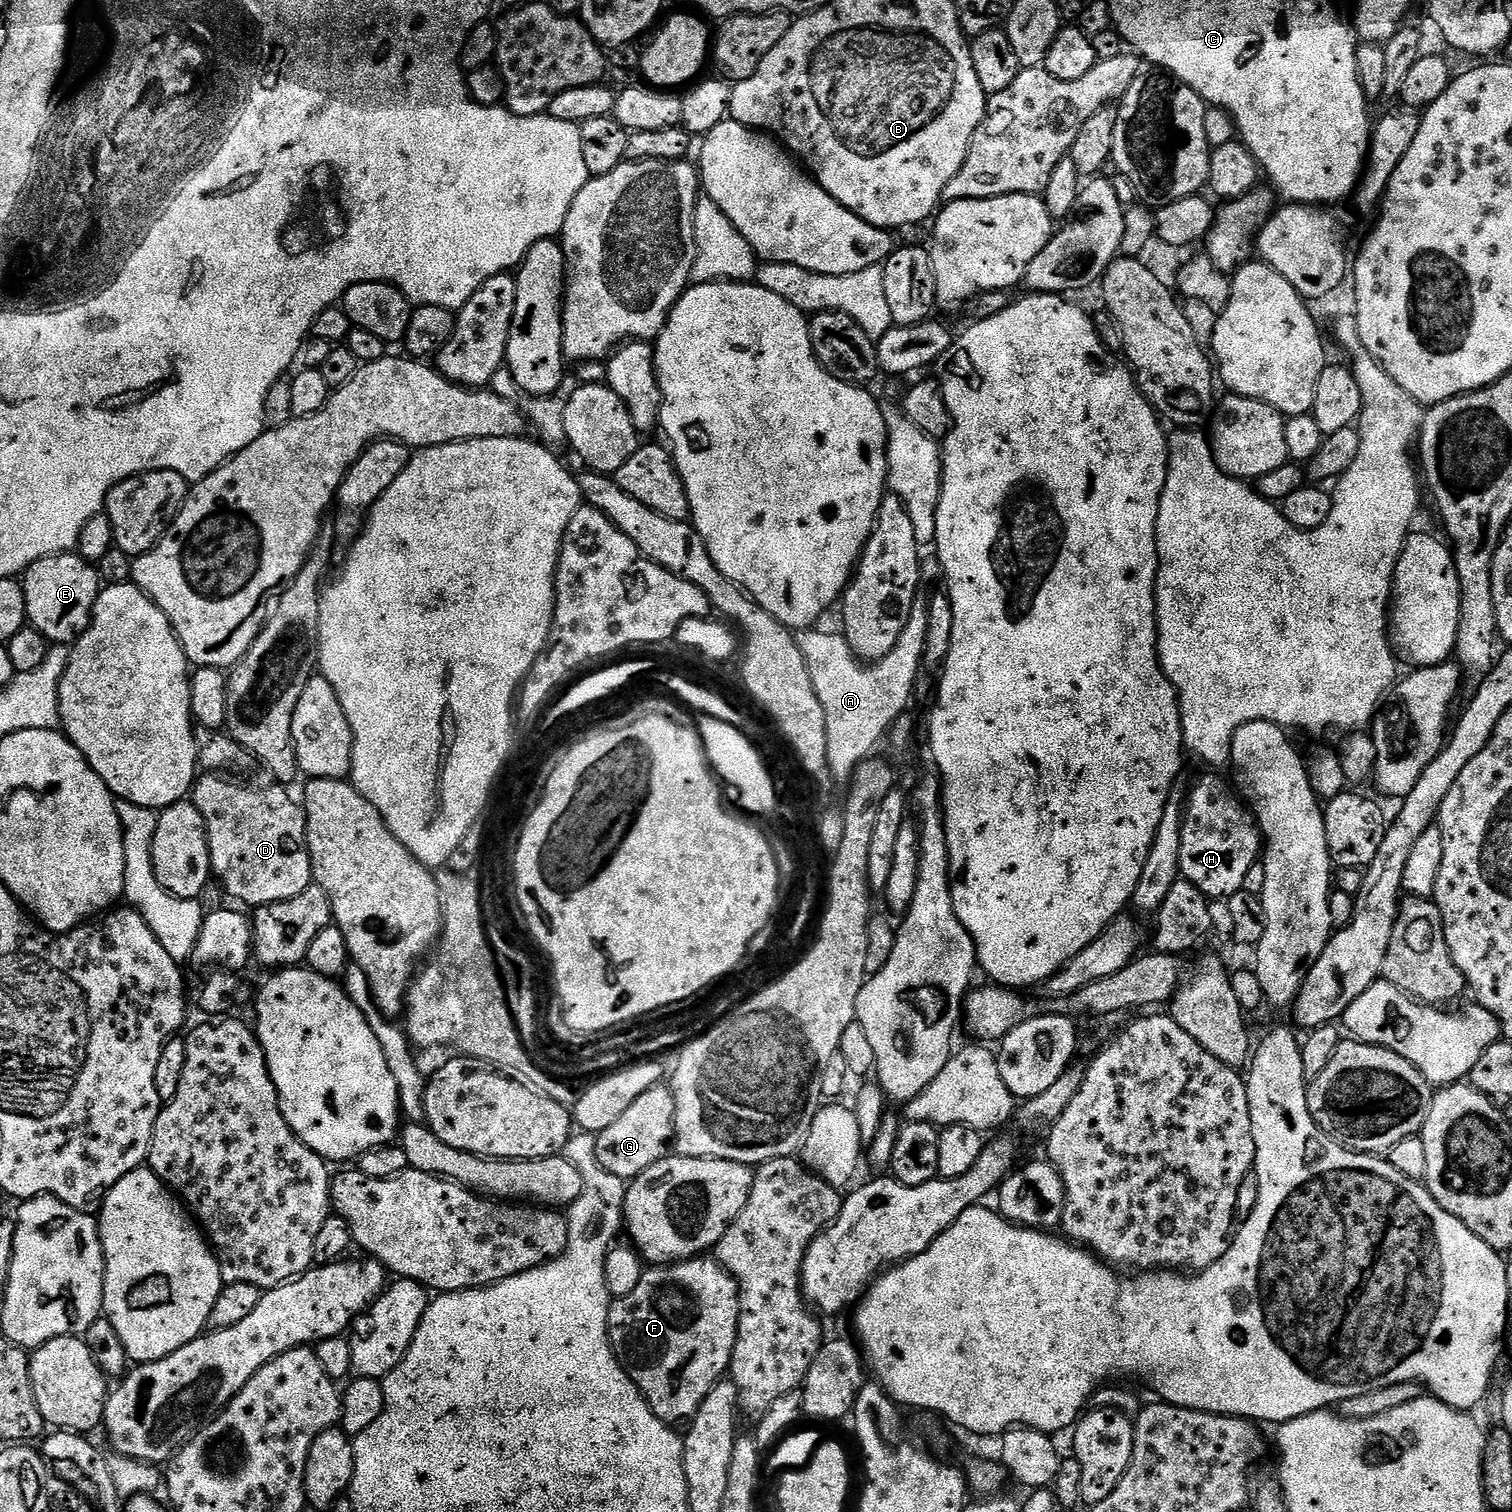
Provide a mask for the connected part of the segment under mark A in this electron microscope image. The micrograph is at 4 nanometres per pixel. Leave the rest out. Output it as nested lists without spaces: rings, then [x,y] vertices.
[[[917,593],[914,606],[911,607],[910,621],[902,630],[898,643],[884,659],[873,662],[860,661],[850,650],[848,640],[843,633],[822,632],[819,628],[801,629],[796,635],[799,649],[807,662],[815,694],[826,712],[827,762],[832,780],[847,785],[856,771],[857,765],[867,759],[882,736],[895,725],[896,720],[907,713],[907,706],[914,698],[916,682],[920,678],[926,642],[926,631],[929,625],[929,595]]]

